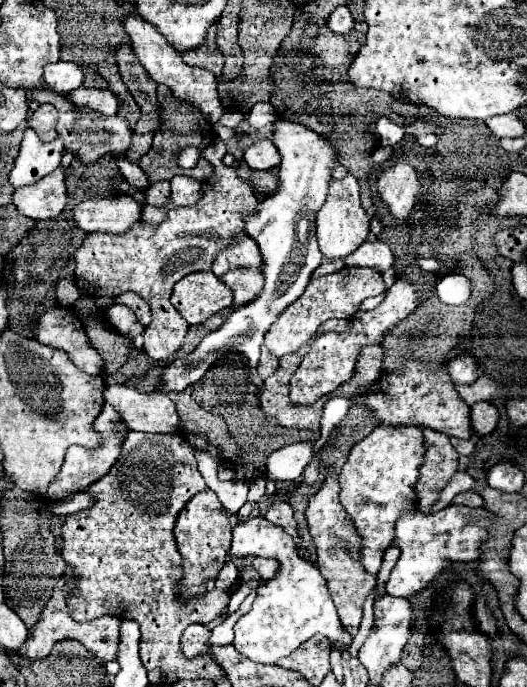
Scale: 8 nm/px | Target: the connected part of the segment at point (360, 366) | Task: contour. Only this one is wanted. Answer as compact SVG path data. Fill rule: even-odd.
M367 344L361 348L357 356L357 370L351 378L337 388L337 396L350 397L359 396L365 390L369 390L379 378L381 378L381 366L383 366L383 348L379 344Z

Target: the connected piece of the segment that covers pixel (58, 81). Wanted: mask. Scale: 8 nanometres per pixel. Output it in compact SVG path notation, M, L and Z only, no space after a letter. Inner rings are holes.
M55 62L45 66L45 82L51 90L59 94L79 88L83 80L85 80L83 70L73 62Z

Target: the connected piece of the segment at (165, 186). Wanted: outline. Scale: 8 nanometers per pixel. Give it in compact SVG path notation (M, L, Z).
M157 182L157 184L149 186L147 188L147 202L151 206L155 206L155 204L163 206L167 202L167 198L169 198L169 190L171 190L169 182Z

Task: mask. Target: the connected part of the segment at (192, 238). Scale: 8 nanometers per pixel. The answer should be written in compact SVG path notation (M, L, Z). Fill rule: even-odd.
M215 140L201 152L215 168L213 178L203 182L203 198L197 206L171 208L161 226L145 226L137 222L125 234L87 234L75 252L75 282L87 296L115 298L127 290L143 296L151 306L153 320L143 334L143 350L153 360L167 360L183 346L189 324L171 304L173 286L191 272L211 270L213 260L221 250L237 242L237 234L245 232L245 216L257 214L257 198L247 182L243 182L235 168L223 166L225 144Z

